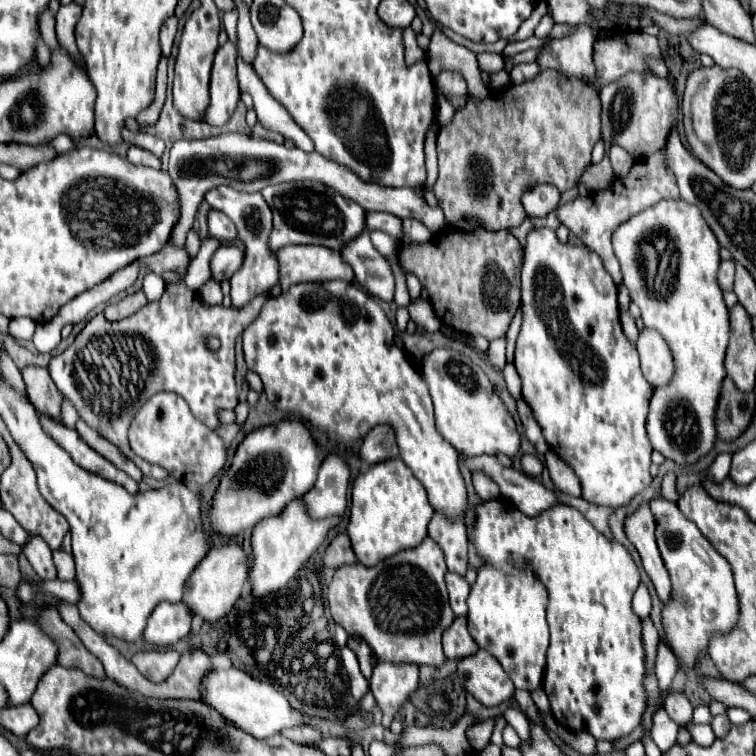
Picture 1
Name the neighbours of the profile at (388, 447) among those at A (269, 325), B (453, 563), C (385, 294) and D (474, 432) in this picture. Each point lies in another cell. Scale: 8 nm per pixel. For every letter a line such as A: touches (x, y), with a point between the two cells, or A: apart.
A: touches (393, 433)
B: apart
C: apart
D: apart

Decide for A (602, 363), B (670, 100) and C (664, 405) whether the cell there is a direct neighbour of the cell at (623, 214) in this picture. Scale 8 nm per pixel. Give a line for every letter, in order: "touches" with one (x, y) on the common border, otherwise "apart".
A: touches (602, 263)
B: touches (648, 155)
C: touches (627, 219)

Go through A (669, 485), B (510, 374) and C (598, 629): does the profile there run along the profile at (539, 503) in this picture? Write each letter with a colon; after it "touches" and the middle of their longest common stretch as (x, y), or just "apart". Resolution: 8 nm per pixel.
A: apart
B: apart
C: touches (523, 512)

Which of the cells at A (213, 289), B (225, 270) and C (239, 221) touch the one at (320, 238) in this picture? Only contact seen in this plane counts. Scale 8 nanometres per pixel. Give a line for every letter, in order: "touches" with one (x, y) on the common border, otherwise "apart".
A: apart
B: apart
C: touches (272, 221)

